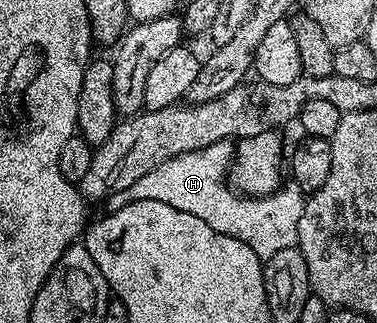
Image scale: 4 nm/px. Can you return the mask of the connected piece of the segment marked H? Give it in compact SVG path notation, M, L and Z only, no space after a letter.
M231 141L214 142L208 148L184 152L164 160L140 176L136 184L107 198L105 209L119 210L124 208L124 204L136 200L160 200L160 204L180 208L180 212L188 212L204 220L208 228L248 244L248 248L252 248L252 252L256 252L256 256L263 260L276 256L276 252L284 252L284 248L297 246L300 216L306 207L301 188L286 184L265 196L239 194L228 185L228 171L235 149Z

